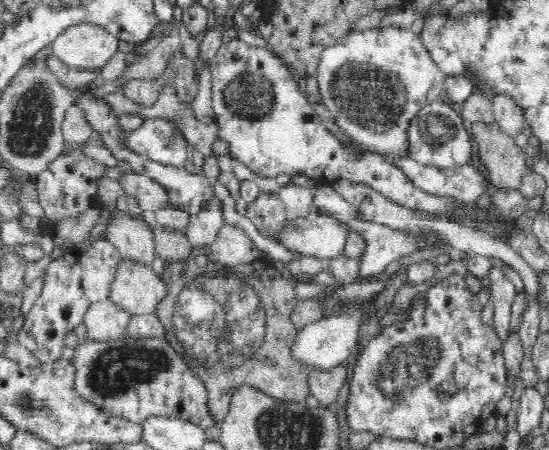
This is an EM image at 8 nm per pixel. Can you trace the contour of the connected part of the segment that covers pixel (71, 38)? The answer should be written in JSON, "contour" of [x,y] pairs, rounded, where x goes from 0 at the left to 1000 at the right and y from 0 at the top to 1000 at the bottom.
{"contour":[[[166,51],[120,58],[91,93],[95,122],[122,147],[180,151],[213,116],[215,84],[191,60]]]}

